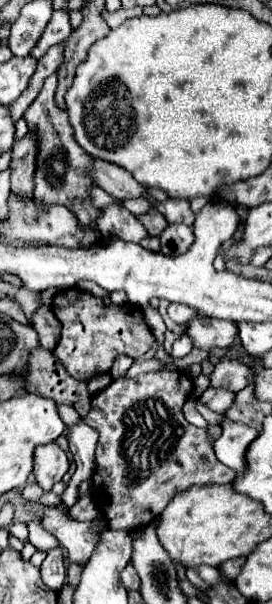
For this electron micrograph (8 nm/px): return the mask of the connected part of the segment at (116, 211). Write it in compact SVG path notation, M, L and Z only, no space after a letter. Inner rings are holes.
M118 201L102 207L102 217L98 217L98 229L102 231L104 239L122 239L140 243L148 237L142 223Z

